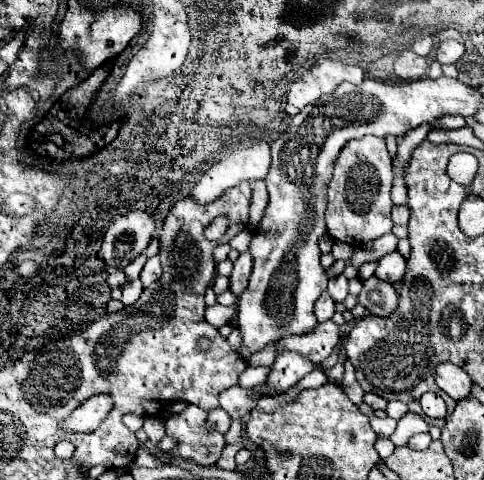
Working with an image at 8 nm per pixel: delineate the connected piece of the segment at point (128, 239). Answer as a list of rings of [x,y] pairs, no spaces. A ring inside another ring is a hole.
[[[130,210],[116,218],[104,234],[102,258],[108,266],[128,266],[152,240],[156,230],[154,214]]]

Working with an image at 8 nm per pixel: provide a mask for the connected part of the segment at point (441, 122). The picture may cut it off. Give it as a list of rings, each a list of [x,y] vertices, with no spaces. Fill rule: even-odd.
[[[442,116],[432,122],[432,130],[456,130],[456,128],[464,128],[464,126],[466,126],[466,122],[462,116]]]

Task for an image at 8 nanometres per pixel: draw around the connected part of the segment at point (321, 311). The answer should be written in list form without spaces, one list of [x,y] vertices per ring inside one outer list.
[[[322,292],[320,298],[318,298],[316,304],[314,304],[314,314],[316,314],[318,322],[326,322],[326,320],[330,320],[334,312],[336,312],[336,308],[334,308],[334,300],[328,296],[328,292]]]

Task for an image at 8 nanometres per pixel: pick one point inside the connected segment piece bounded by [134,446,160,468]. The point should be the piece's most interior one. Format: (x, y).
(143, 458)

